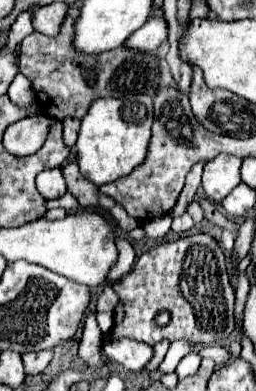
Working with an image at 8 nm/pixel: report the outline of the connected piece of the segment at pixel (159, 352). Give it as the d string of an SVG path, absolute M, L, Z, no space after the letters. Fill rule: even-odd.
M160 341L160 343L154 345L154 357L152 357L152 361L146 365L146 371L154 371L154 369L162 363L168 347L170 347L170 341Z

